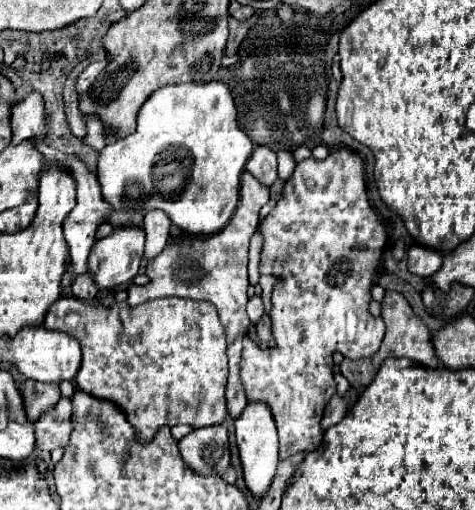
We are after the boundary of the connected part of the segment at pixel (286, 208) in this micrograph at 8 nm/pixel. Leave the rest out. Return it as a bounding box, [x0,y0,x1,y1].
[241,149,387,459]

